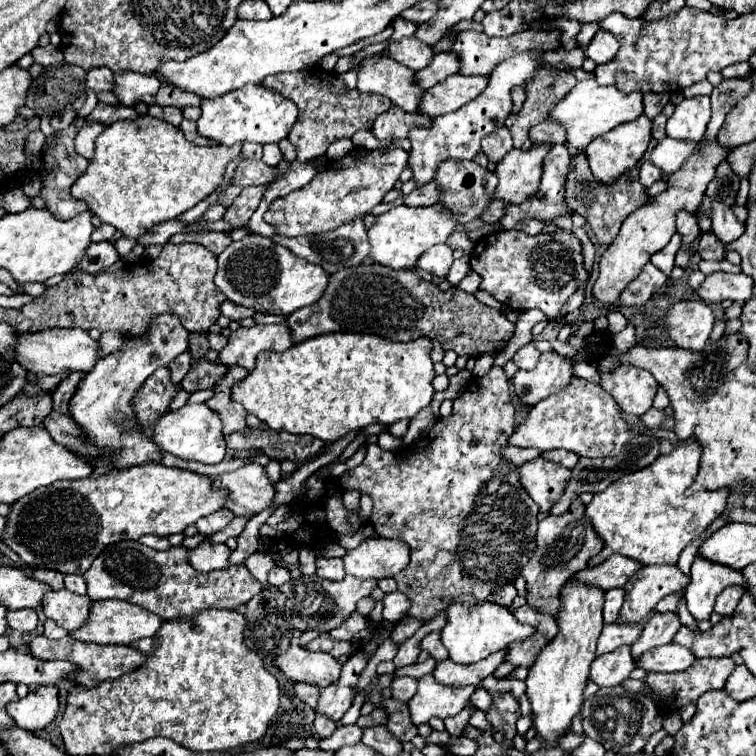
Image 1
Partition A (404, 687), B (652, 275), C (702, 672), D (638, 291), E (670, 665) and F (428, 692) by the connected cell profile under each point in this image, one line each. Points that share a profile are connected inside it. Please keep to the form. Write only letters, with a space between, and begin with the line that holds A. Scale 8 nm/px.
A
B D
C
E
F

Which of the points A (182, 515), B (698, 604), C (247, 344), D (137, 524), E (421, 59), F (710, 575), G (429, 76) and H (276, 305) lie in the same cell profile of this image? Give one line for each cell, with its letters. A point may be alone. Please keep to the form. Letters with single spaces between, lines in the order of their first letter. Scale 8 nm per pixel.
A D
B F
C
E
G
H

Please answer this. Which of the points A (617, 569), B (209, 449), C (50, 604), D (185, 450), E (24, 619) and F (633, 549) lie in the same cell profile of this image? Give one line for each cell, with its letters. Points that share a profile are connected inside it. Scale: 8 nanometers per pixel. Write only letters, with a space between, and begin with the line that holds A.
A
B D
C
E
F

